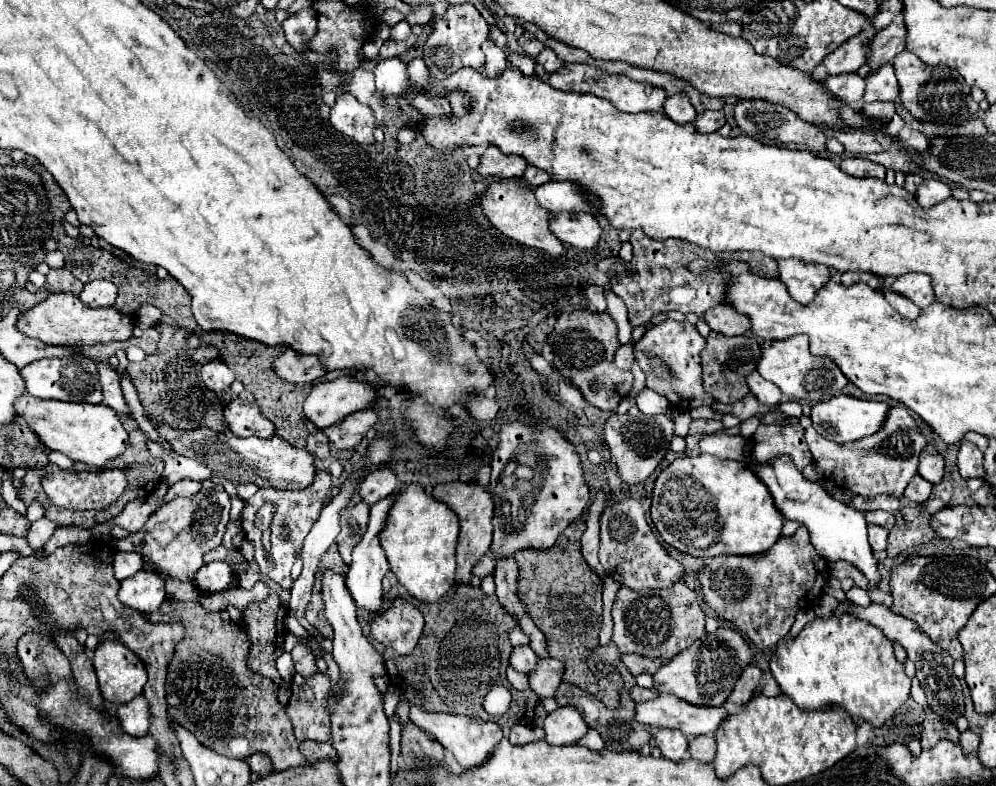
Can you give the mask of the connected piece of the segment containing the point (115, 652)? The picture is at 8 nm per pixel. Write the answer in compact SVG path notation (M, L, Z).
M104 640L94 650L94 670L102 698L110 704L124 704L142 694L146 684L146 666L116 640Z

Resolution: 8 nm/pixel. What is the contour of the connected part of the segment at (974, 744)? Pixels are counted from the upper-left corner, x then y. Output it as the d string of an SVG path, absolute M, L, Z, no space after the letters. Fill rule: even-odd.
M964 730L962 736L960 736L960 744L966 752L976 752L978 750L978 742L980 742L980 736L972 730Z

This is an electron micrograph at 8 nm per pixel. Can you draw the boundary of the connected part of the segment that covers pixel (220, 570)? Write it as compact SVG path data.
M210 562L196 572L194 582L202 592L220 592L232 582L232 576L228 562Z

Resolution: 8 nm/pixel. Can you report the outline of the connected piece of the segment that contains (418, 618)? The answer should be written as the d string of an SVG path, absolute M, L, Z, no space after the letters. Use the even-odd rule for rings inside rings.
M396 600L388 612L384 612L372 620L370 636L384 646L394 648L398 654L410 654L414 650L414 646L418 644L422 628L424 628L424 618L418 608L410 602Z

